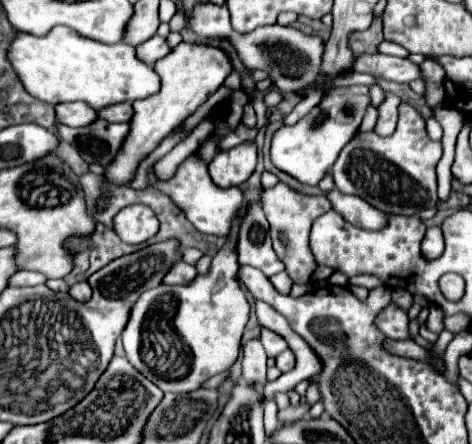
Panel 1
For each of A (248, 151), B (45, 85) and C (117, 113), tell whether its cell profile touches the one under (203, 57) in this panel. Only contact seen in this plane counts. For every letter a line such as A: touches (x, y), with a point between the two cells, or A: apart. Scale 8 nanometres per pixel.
A: apart
B: touches (158, 90)
C: touches (133, 112)

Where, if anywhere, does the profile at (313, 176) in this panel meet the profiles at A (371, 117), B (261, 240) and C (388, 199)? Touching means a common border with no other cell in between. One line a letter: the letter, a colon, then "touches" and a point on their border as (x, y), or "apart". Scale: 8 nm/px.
A: touches (364, 115)
B: apart
C: touches (340, 151)

